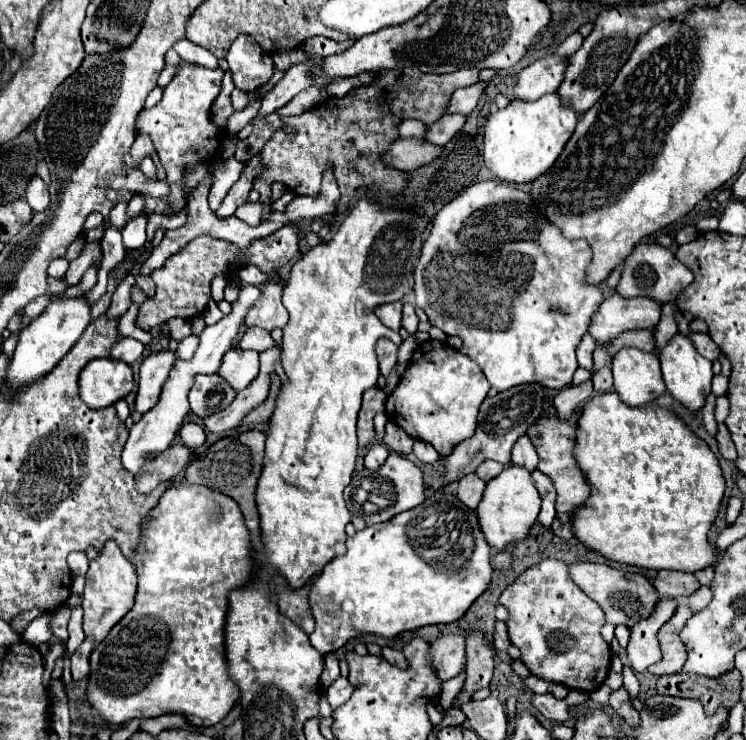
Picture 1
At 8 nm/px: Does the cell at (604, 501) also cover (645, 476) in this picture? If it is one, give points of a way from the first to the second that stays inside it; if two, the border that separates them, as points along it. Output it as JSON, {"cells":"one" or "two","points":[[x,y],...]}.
{"cells":"one","points":[[631,503]]}

